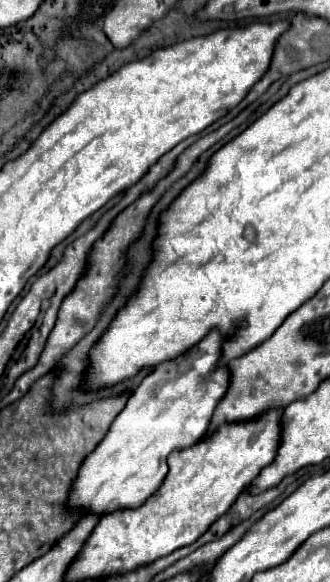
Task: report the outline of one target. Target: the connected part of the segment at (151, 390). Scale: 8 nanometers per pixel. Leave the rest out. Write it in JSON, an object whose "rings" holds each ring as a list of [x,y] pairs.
{"rings":[[[213,328],[199,344],[159,364],[143,378],[111,424],[109,436],[105,436],[97,452],[81,466],[81,476],[77,476],[77,484],[73,484],[75,496],[69,502],[71,508],[107,514],[127,506],[137,508],[157,492],[169,472],[167,456],[203,438],[217,404],[229,390],[231,370],[219,364],[223,340],[225,336]]]}

